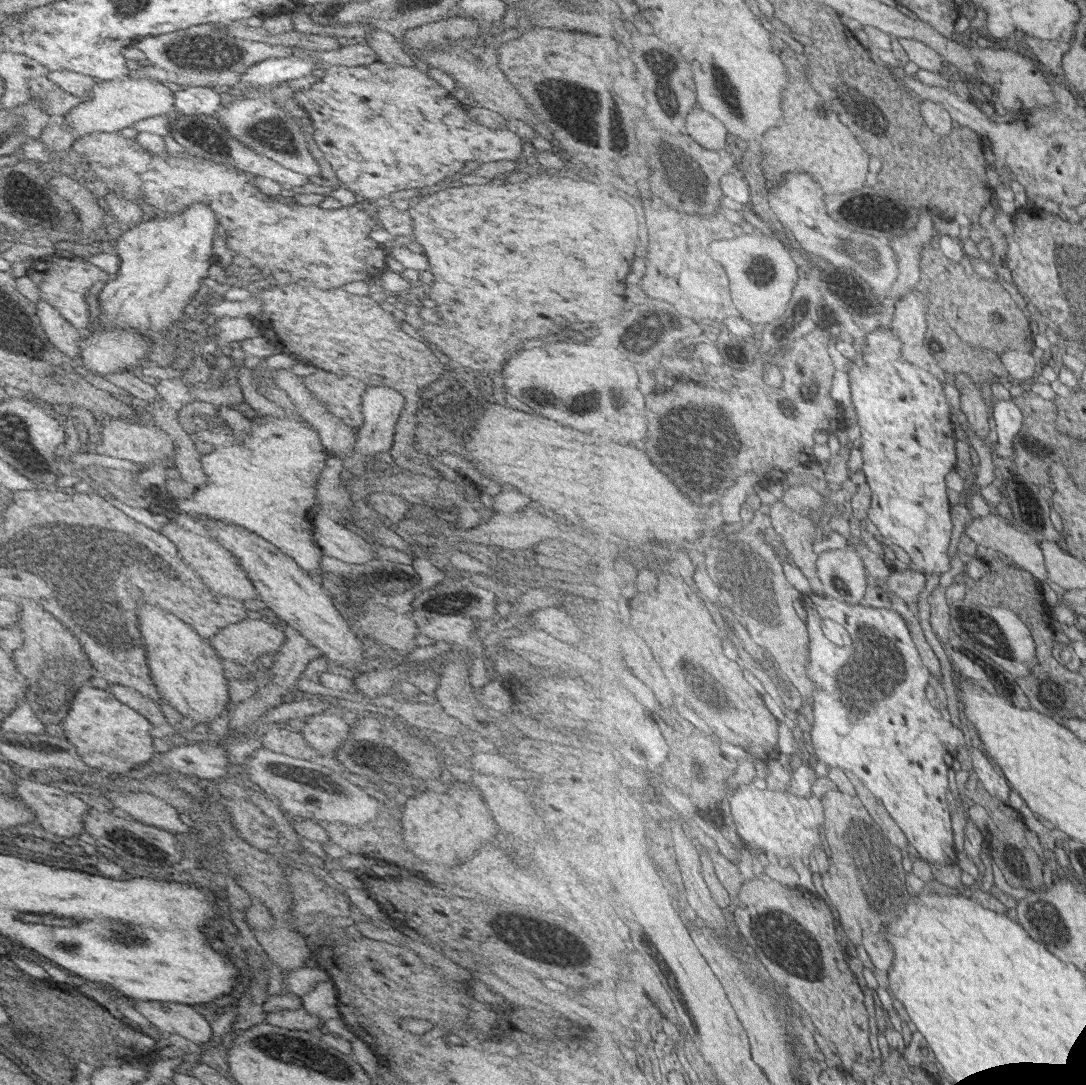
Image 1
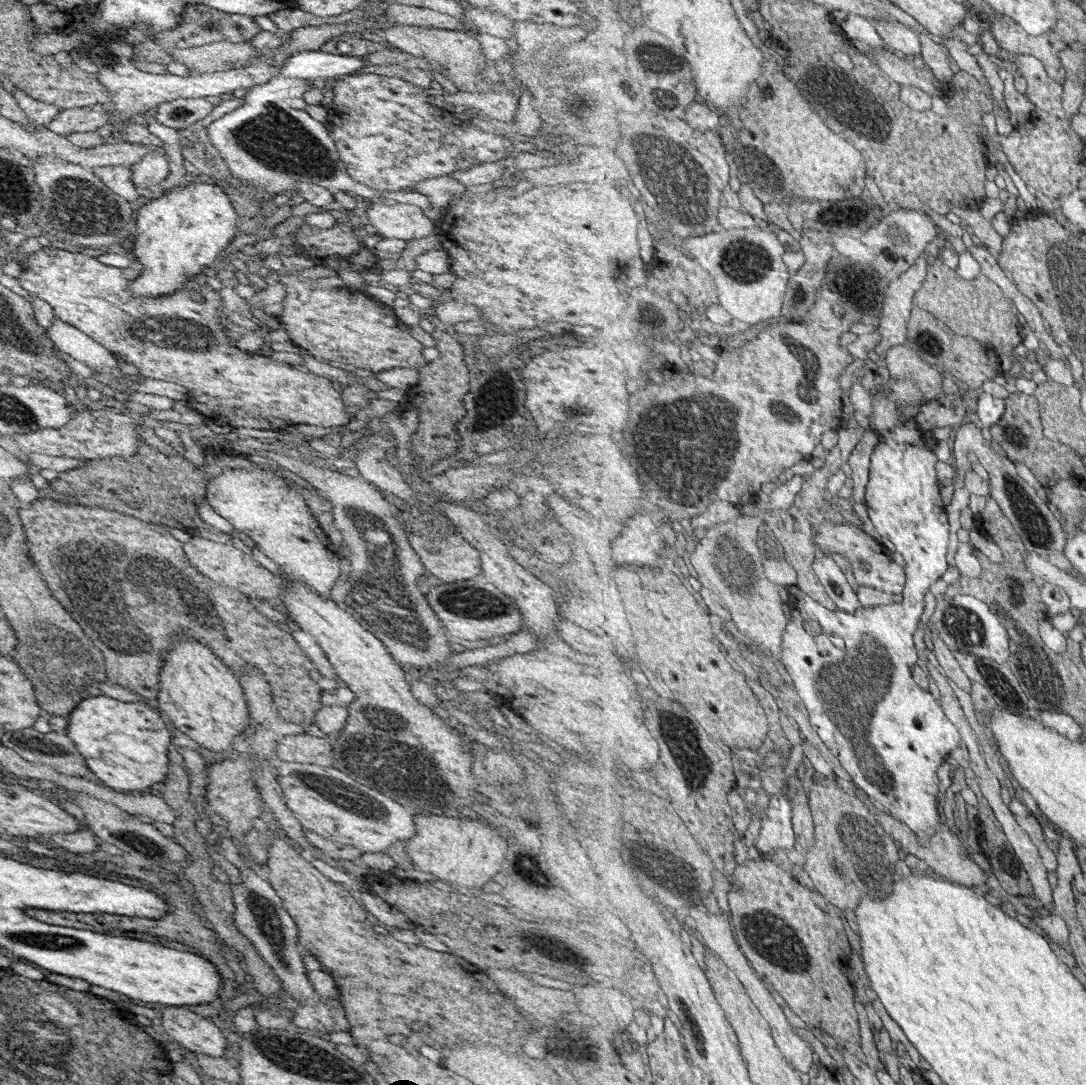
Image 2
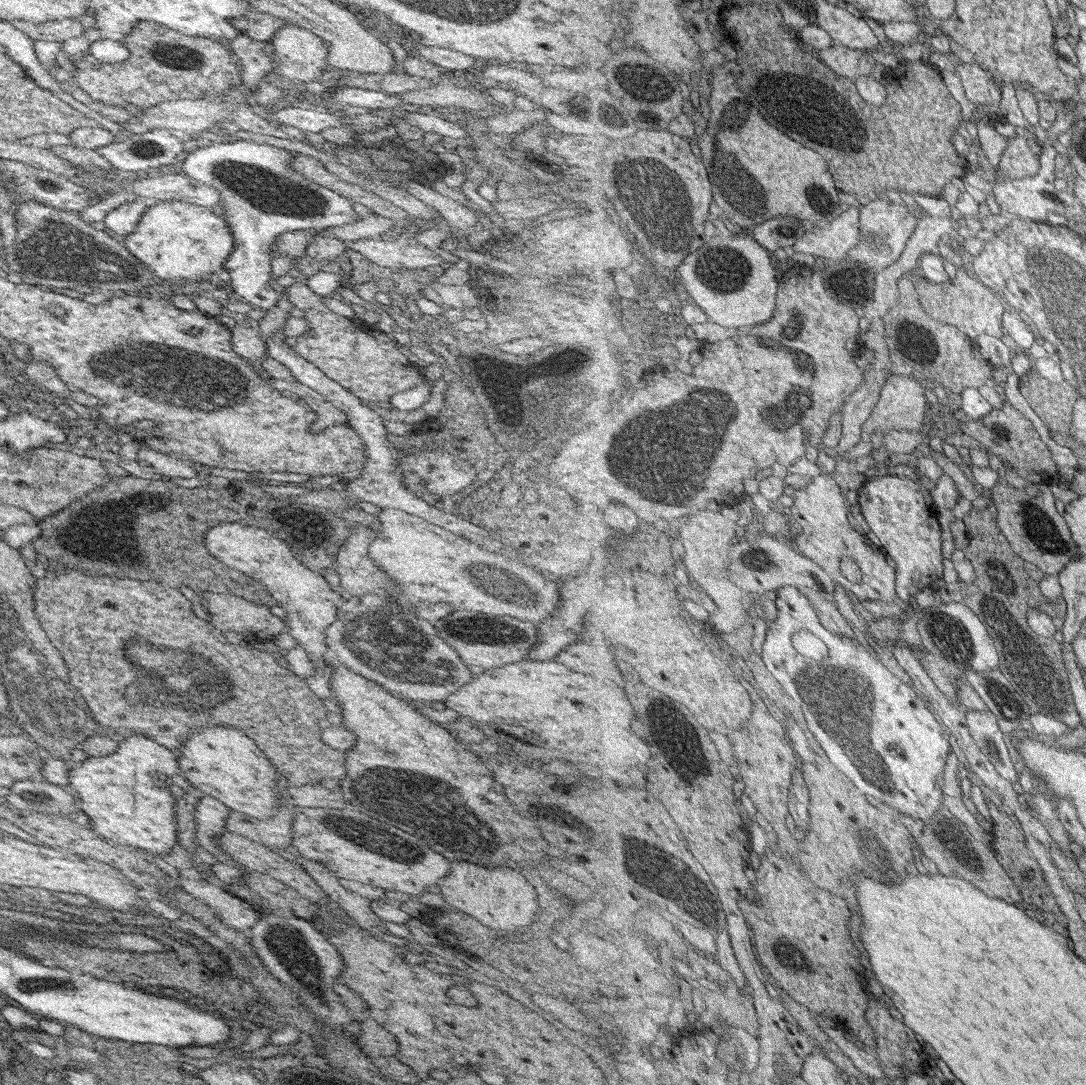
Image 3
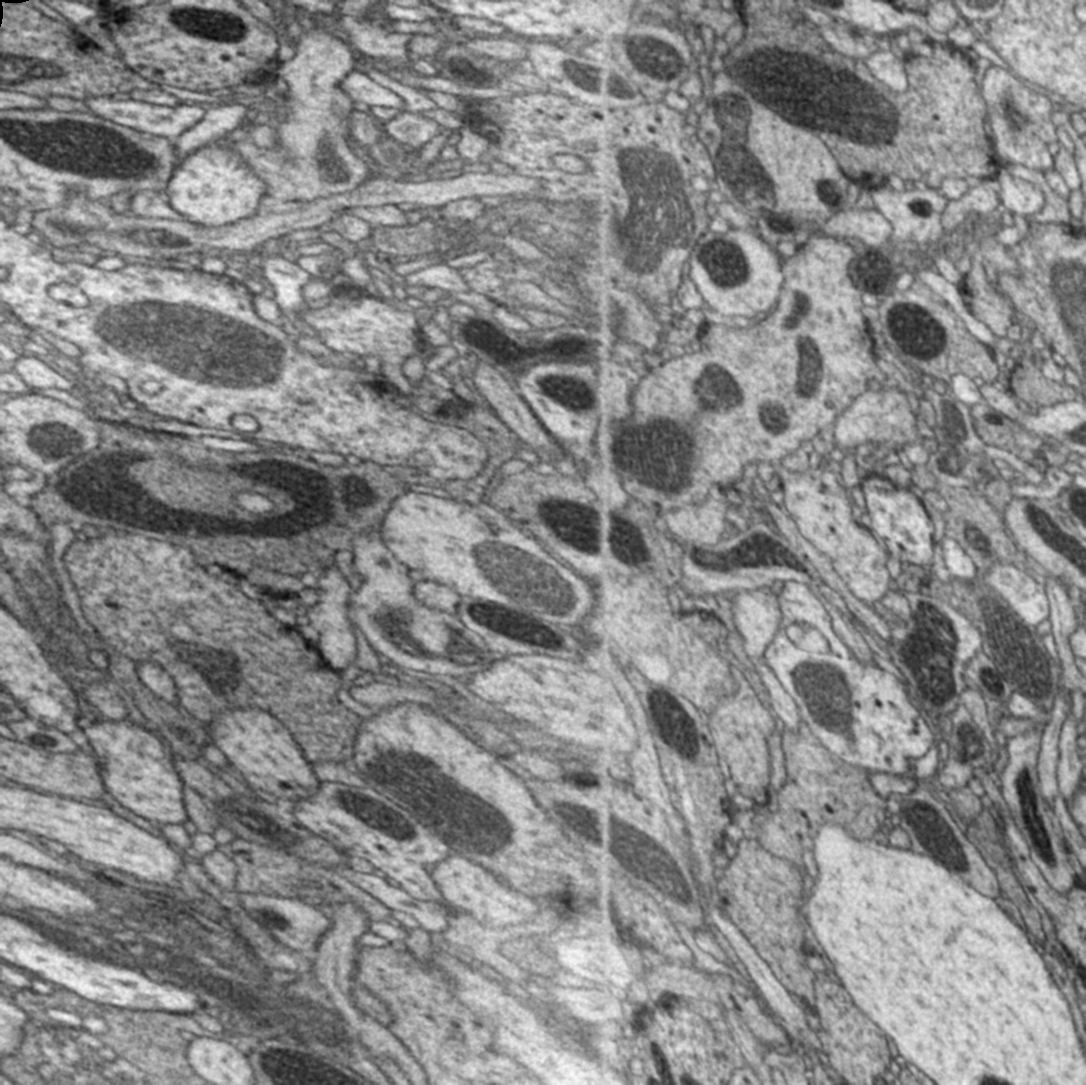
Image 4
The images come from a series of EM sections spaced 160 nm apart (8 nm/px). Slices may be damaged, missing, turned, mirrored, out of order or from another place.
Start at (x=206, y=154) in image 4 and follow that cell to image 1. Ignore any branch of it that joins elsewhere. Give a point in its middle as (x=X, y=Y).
(x=162, y=262)

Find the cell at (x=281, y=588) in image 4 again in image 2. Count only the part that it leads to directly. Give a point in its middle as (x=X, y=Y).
(x=217, y=562)

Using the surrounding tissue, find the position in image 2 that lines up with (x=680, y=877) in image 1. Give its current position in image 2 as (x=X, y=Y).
(x=680, y=877)

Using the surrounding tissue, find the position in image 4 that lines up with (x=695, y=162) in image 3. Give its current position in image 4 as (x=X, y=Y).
(x=707, y=143)

